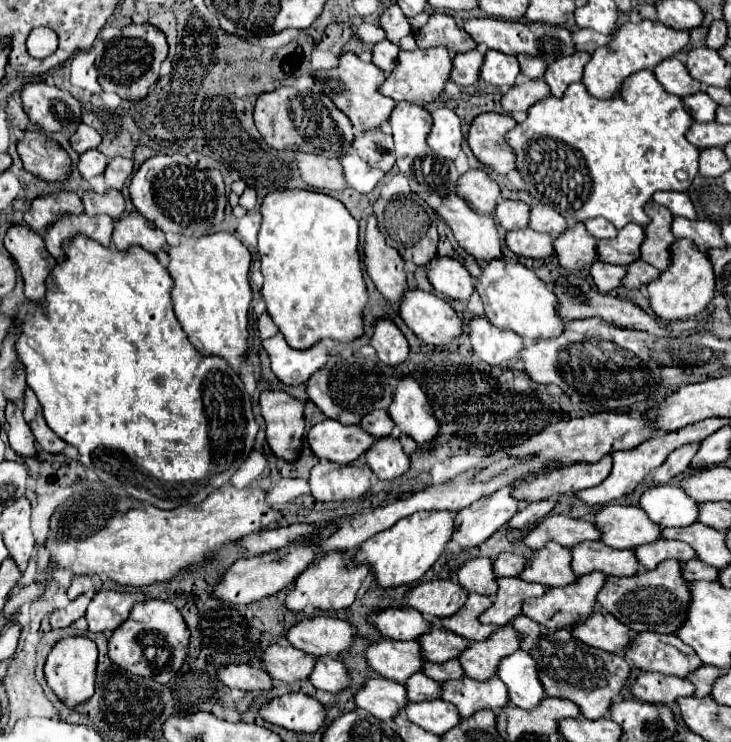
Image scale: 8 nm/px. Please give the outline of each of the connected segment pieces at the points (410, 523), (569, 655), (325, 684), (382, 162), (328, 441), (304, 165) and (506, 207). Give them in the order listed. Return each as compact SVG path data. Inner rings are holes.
M441 510L441 512L415 512L403 520L399 520L395 526L391 526L385 532L375 534L367 542L363 542L355 554L351 556L347 566L357 566L357 564L367 564L373 570L375 582L379 588L395 588L403 584L417 582L439 558L443 552L443 546L451 538L453 530L453 512Z
M567 630L547 632L541 638L539 648L531 652L531 656L537 660L539 678L547 696L575 702L581 708L581 714L589 720L599 720L609 712L611 702L621 694L621 688L631 674L631 666L623 656L591 648L575 640Z
M317 658L317 664L315 664L315 670L313 674L309 676L309 682L319 688L319 690L327 690L331 694L337 694L337 692L343 692L345 688L349 688L351 684L351 678L349 678L349 668L335 660L335 658Z
M375 128L355 138L353 150L371 166L389 172L395 164L395 150L391 134Z
M325 418L309 430L307 440L317 458L335 464L351 464L371 448L375 438L361 430L361 426L343 426L341 422Z
M297 154L297 164L301 178L321 192L341 192L347 188L343 168L337 158L315 156L315 154Z
M503 200L499 202L495 216L499 226L503 226L505 230L521 230L529 226L529 212L529 204L521 200Z

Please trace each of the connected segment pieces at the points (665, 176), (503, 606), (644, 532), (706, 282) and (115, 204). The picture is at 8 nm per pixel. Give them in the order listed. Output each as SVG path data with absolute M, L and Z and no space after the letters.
M641 70L625 80L621 96L613 100L593 98L585 86L577 82L567 88L563 98L551 96L537 102L527 112L527 120L519 122L511 134L507 134L507 142L517 154L517 170L533 200L551 206L563 214L569 224L601 216L621 230L629 222L639 226L649 224L645 204L657 190L685 192L691 186L699 172L699 148L685 138L691 124L693 118L685 110L683 100L667 92L657 82L653 70Z
M499 578L499 592L493 596L495 604L479 616L479 622L483 624L497 624L505 626L513 618L521 614L521 606L527 598L541 596L547 586L525 582L521 578Z
M603 506L595 514L595 526L603 532L601 542L617 550L643 546L661 536L661 528L635 506Z
M677 240L671 250L673 250L673 264L665 272L661 272L657 280L649 282L651 286L647 286L649 304L653 312L667 322L697 316L707 308L711 298L715 296L715 274L711 260L707 258L707 252L699 250L691 240Z
M109 190L107 194L85 192L83 204L85 204L85 214L91 214L91 216L107 214L113 218L113 222L125 216L125 200L119 190Z

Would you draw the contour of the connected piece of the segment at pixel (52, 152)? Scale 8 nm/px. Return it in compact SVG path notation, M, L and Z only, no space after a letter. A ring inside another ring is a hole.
M25 132L25 138L17 144L17 152L25 170L43 182L65 182L71 174L69 154L41 132Z

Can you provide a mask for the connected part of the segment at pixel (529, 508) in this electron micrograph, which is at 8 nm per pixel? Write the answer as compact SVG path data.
M553 498L531 502L525 508L521 508L519 514L515 514L511 518L511 522L507 522L507 526L513 528L513 530L527 530L527 528L535 526L541 518L545 518L553 510L553 506L555 506L555 500Z

